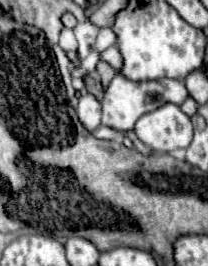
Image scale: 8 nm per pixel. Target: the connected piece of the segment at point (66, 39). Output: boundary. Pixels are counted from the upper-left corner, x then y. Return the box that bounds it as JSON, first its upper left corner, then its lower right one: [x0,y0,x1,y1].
[59,28,77,50]

